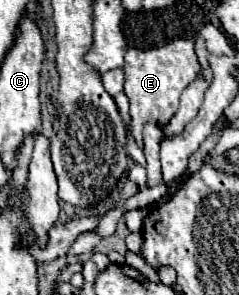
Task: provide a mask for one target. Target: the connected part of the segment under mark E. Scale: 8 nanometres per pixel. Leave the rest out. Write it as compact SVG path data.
M176 39L170 41L162 47L154 49L128 49L126 51L126 83L124 83L124 93L130 99L130 127L128 133L134 137L136 145L142 149L142 133L146 123L154 123L158 127L168 125L172 115L178 111L178 101L180 93L198 77L204 81L212 83L212 69L210 65L202 67L198 63L196 51L194 51L194 41L192 39Z

